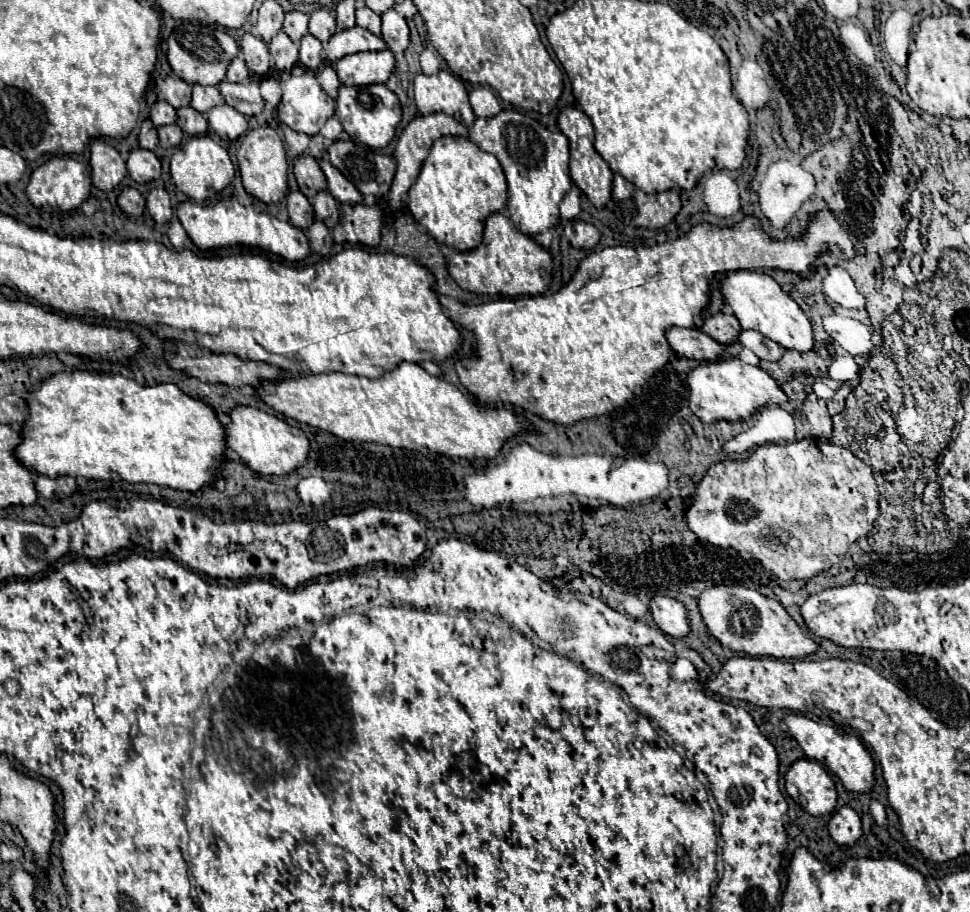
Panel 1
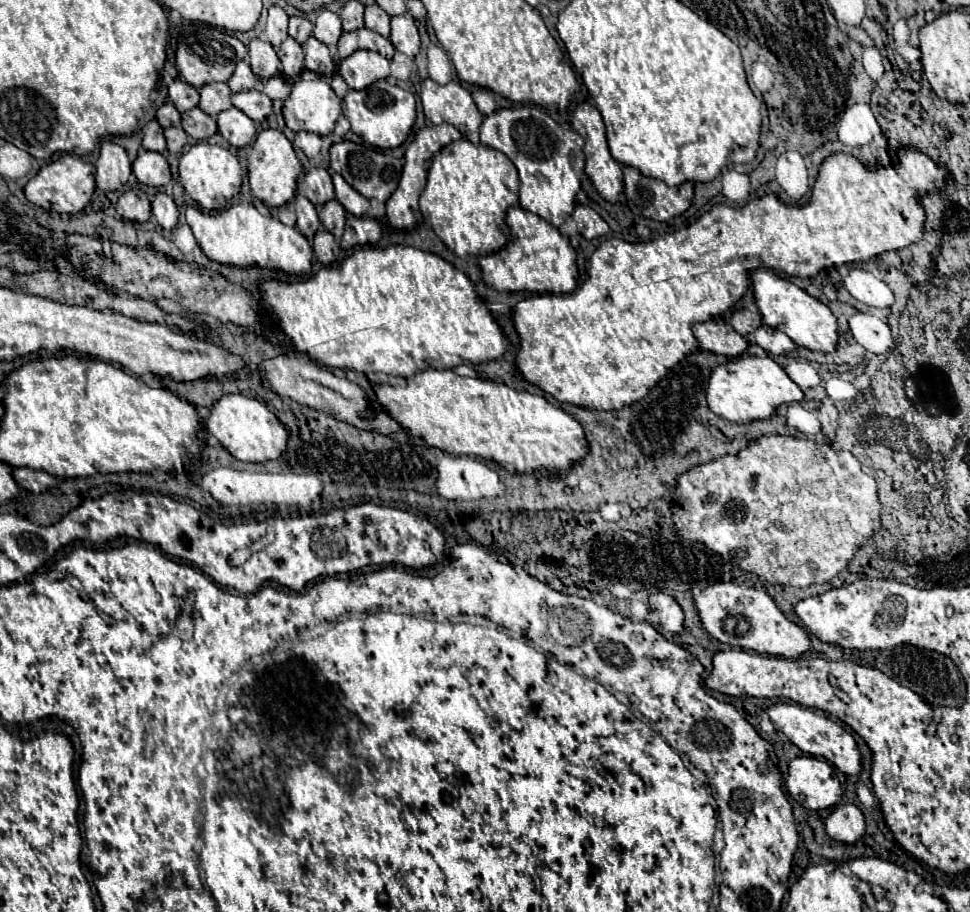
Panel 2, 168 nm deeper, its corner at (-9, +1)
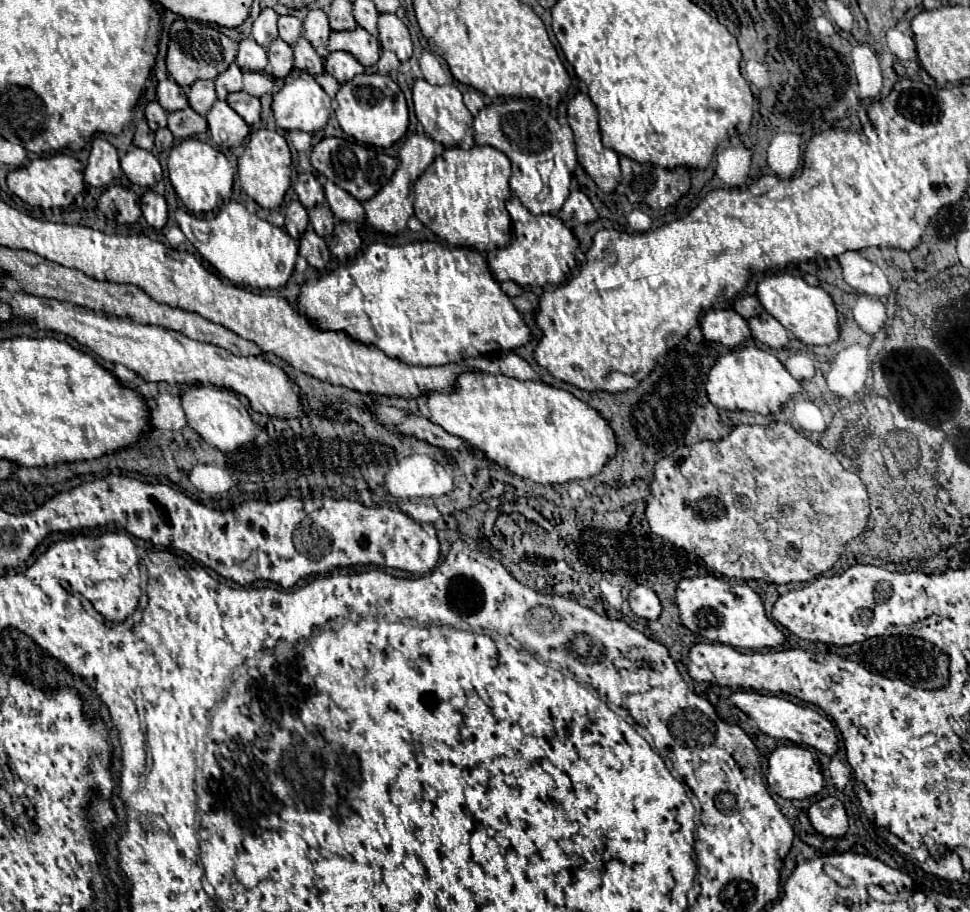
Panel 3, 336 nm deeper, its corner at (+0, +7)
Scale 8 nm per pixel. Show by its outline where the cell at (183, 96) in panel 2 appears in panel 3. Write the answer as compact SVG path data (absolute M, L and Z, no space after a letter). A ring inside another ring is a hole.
M170 77L158 83L156 101L160 103L160 107L162 107L166 113L180 111L180 109L186 109L186 107L188 107L188 97L186 97L184 89L182 89L174 79L170 79Z

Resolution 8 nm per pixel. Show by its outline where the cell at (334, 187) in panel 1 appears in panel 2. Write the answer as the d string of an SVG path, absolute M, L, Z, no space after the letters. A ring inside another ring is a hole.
M333 173L333 183L335 183L335 195L341 201L341 205L345 205L345 209L349 213L353 213L355 217L363 217L369 211L369 201L357 191L353 189L339 173Z

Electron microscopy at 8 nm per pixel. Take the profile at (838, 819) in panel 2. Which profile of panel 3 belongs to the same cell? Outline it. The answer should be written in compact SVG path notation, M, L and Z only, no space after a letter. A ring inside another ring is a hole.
M824 797L808 809L814 829L824 837L842 837L848 829L844 805L836 797Z

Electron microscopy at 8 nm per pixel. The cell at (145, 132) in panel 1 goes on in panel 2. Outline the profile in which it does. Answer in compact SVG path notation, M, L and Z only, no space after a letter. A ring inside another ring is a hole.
M155 119L143 127L143 147L149 151L157 151L157 153L163 153L167 149L163 127Z

